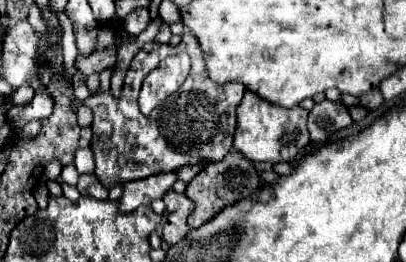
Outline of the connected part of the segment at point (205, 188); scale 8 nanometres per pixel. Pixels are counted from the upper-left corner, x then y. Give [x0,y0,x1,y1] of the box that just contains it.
[185,150,261,228]

